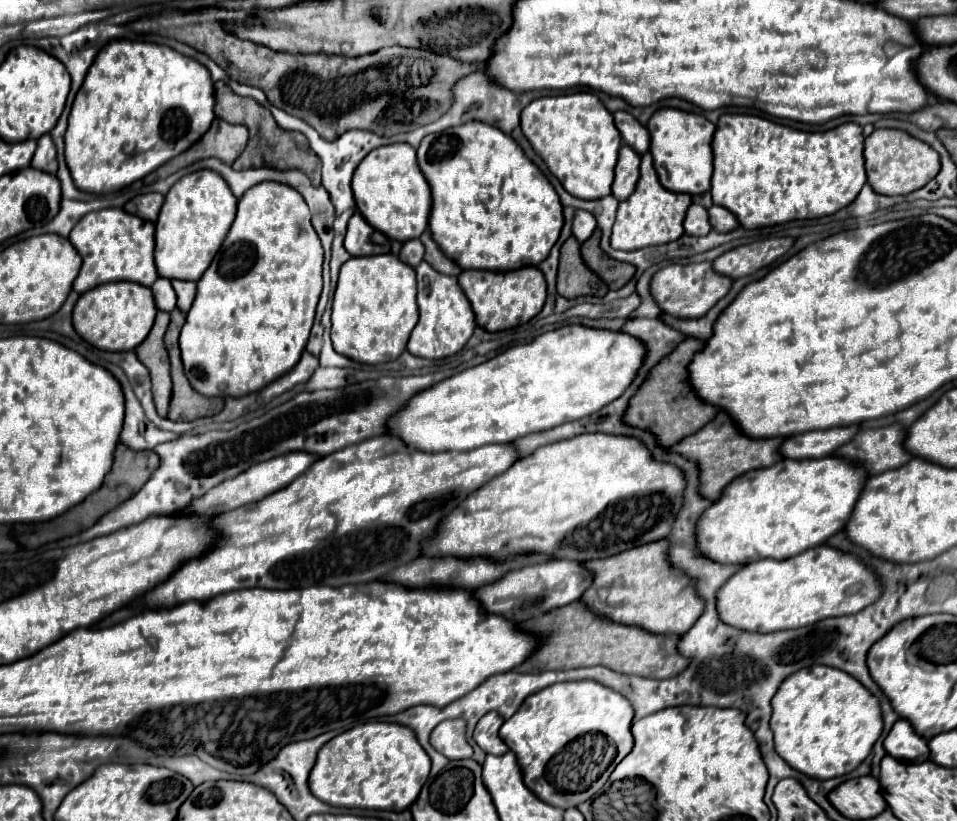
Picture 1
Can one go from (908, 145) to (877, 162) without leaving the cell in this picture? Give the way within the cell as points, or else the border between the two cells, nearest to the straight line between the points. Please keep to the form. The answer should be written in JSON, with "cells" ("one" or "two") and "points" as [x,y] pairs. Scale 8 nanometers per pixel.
{"cells":"one","points":[[900,136]]}

